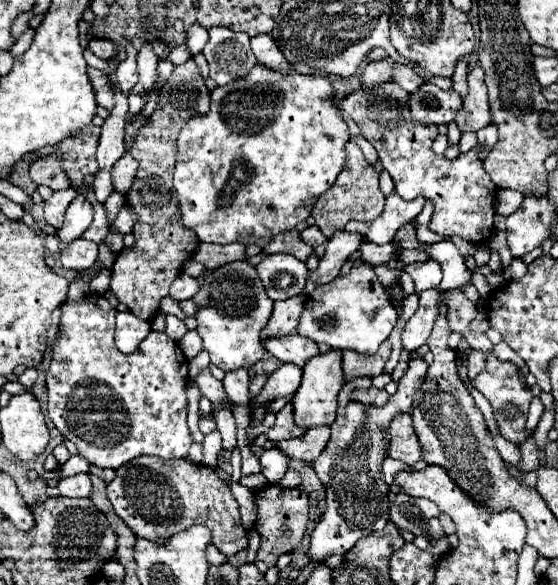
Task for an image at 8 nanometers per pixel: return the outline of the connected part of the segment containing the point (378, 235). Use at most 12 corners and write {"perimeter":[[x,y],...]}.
{"perimeter":[[391,194],[373,222],[361,222],[365,240],[393,242],[397,230],[419,216],[423,198]]}

